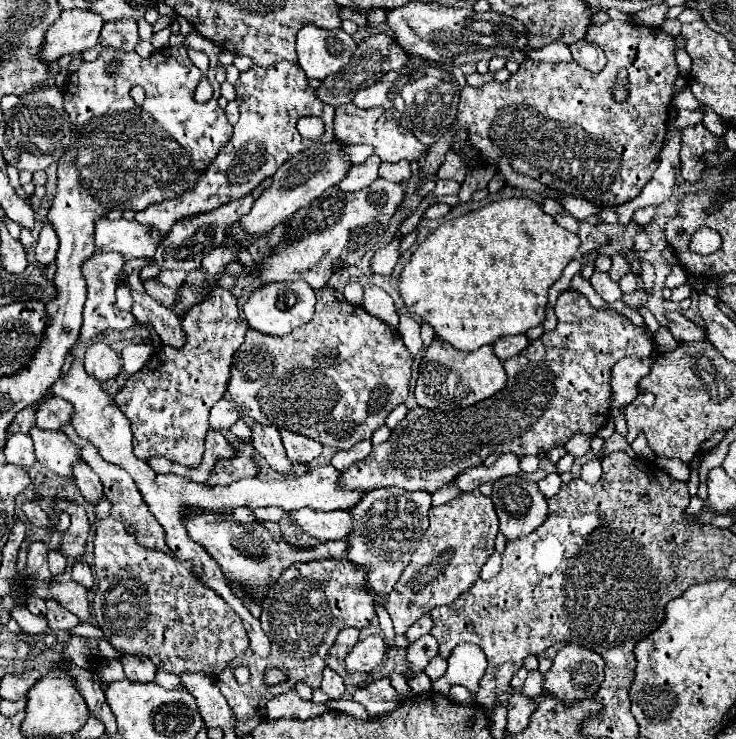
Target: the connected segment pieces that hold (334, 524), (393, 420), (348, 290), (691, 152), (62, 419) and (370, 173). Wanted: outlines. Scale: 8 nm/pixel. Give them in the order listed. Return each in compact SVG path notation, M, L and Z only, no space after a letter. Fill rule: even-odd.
M298 509L292 511L292 521L318 541L346 539L354 531L354 517L350 519L350 511L326 513L314 509Z
M398 405L390 415L388 415L388 419L386 419L386 425L390 427L390 429L394 429L404 417L406 417L406 413L408 413L408 407L406 405Z
M350 283L350 285L346 285L342 293L344 293L344 299L346 299L348 303L352 303L352 305L360 305L360 303L362 303L364 289L362 289L360 283Z
M702 123L688 125L680 131L682 145L680 145L680 161L682 161L682 177L690 183L700 181L700 173L704 165L700 163L700 157L706 151L716 151L716 145L720 143Z
M50 397L44 401L36 411L36 425L40 429L52 429L60 431L62 425L70 423L70 417L74 415L74 407L68 405L68 401L60 397Z
M370 155L364 163L352 165L346 177L338 183L338 187L342 191L358 191L362 187L368 187L374 179L378 179L378 165L380 165L380 159L376 155Z

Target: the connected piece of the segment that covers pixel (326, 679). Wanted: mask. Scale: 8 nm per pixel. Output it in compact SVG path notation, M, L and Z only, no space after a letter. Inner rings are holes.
M326 667L322 671L322 685L320 685L320 689L332 699L340 699L344 695L344 681L342 681L342 677L338 673L334 673L330 667Z

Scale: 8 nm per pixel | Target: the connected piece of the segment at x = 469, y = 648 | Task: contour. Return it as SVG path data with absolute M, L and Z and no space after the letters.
M456 645L448 657L448 669L444 677L434 681L432 689L448 695L452 685L464 685L472 695L476 695L486 665L486 655L482 649L478 649L478 645Z

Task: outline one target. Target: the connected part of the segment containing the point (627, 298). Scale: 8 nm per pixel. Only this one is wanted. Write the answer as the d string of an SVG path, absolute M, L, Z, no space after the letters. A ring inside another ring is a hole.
M635 291L635 293L630 293L630 294L623 294L622 295L622 300L626 303L629 304L630 307L635 308L638 305L641 305L642 303L646 303L648 300L648 295L647 293L643 291Z

